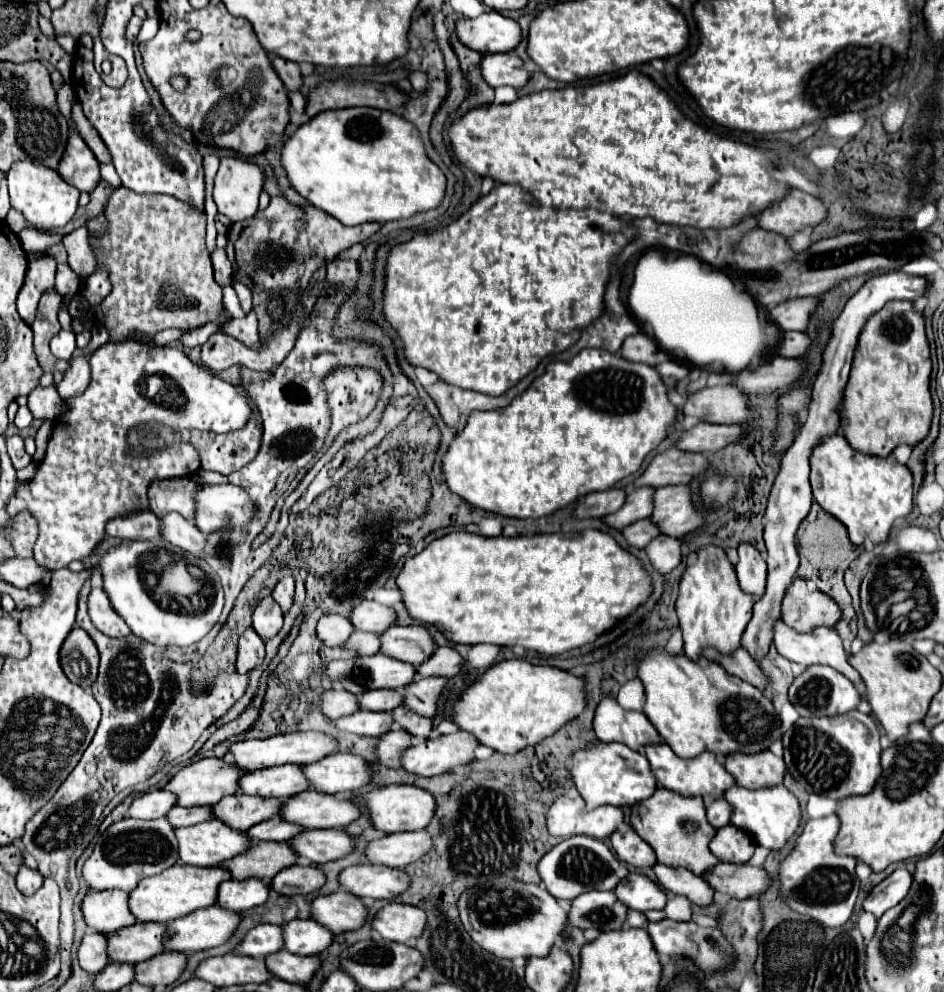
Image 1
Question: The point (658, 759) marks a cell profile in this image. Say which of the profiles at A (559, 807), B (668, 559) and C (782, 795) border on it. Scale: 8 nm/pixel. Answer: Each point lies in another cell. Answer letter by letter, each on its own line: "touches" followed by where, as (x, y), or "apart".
A: apart
B: apart
C: touches (728, 790)

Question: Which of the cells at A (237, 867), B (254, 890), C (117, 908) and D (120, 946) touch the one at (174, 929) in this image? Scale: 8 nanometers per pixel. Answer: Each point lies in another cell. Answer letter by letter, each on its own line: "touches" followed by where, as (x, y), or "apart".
A: apart
B: touches (228, 909)
C: apart
D: touches (163, 938)

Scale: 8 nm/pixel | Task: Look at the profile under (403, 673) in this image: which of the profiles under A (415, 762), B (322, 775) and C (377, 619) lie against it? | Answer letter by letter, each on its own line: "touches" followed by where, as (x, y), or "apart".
A: apart
B: apart
C: apart

